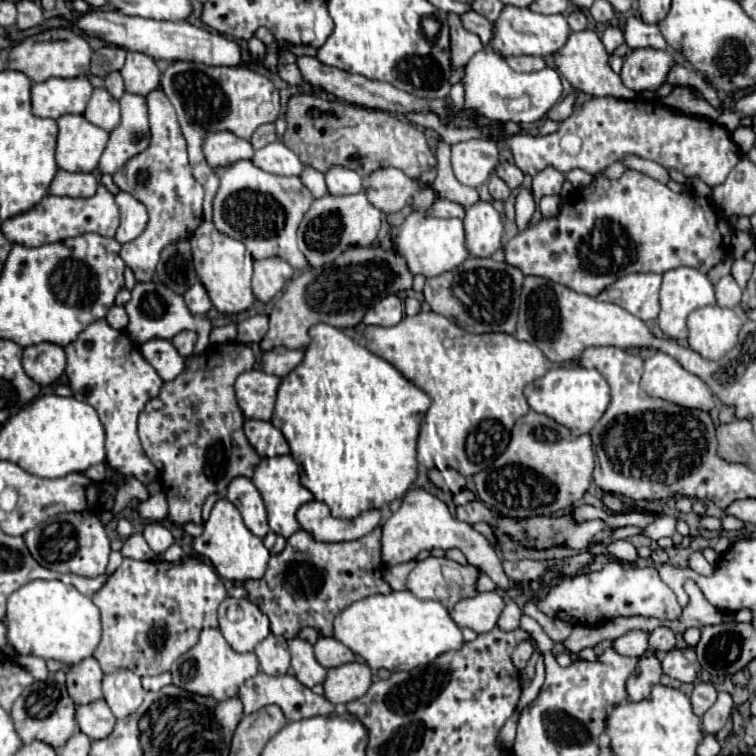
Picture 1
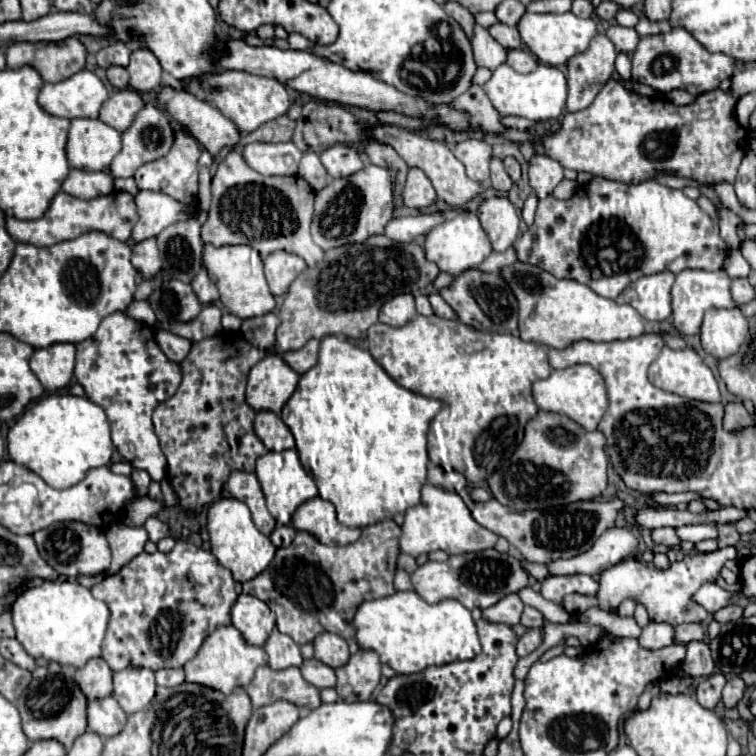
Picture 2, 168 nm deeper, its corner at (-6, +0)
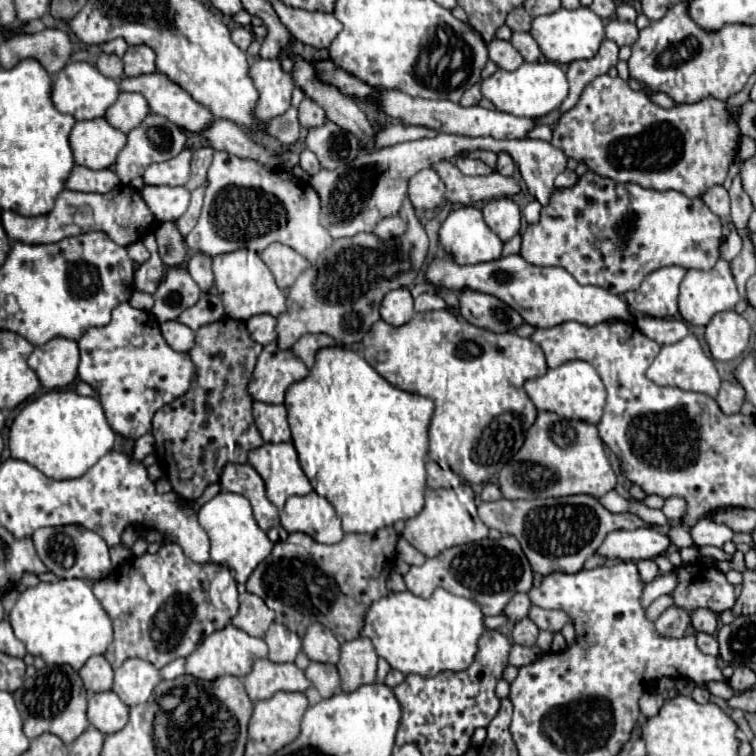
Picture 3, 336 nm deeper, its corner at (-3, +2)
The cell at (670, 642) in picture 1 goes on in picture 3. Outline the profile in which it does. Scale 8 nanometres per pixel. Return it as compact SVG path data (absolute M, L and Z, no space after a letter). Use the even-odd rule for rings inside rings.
M699 608L693 612L693 620L691 626L695 628L695 632L707 632L707 634L715 634L717 626L719 626L719 614L709 610L709 608Z

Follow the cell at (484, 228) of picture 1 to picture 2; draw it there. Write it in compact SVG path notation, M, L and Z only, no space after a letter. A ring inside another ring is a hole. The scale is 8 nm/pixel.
M488 198L478 208L478 218L494 252L504 252L518 236L518 214L508 198Z

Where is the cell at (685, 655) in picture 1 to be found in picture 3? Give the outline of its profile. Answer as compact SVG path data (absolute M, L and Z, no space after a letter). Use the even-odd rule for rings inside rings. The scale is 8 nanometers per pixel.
M697 632L697 646L701 652L717 656L719 648L717 648L717 638L713 634L705 634L705 632Z

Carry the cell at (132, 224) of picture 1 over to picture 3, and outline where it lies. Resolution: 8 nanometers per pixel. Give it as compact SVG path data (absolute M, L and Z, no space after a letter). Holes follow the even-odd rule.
M145 186L141 196L159 222L175 222L189 206L189 190L183 186Z

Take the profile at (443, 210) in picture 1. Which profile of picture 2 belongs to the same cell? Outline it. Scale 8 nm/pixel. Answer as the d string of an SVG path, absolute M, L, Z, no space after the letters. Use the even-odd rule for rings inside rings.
M440 210L430 214L418 214L418 216L402 216L390 220L384 234L396 242L412 242L412 238L430 232L434 226L442 222L444 222L444 214Z

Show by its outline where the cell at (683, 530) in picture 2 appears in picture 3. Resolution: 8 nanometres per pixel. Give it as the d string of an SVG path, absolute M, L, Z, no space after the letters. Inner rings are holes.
M703 518L699 520L691 530L691 536L695 540L697 546L723 546L727 540L733 538L733 530L727 524L715 522L711 518Z

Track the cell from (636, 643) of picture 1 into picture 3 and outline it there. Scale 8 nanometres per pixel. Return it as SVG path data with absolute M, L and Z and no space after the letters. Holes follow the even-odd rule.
M671 606L667 608L655 622L655 628L659 634L663 636L671 636L671 638L681 638L685 636L685 632L689 630L689 620L691 620L691 612L685 608L677 608Z

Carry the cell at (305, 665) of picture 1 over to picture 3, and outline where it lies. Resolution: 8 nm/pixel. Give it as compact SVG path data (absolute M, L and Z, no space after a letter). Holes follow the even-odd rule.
M311 662L305 670L305 676L309 678L309 682L321 692L323 698L329 698L337 692L337 688L341 686L339 680L339 672L333 664L321 664L321 662Z

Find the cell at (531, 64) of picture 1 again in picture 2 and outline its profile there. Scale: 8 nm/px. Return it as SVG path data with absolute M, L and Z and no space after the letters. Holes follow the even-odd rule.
M508 50L508 60L506 60L516 72L522 72L522 74L526 74L526 72L532 72L536 66L538 66L538 62L536 62L536 58L530 54L530 52L526 52L526 50Z

